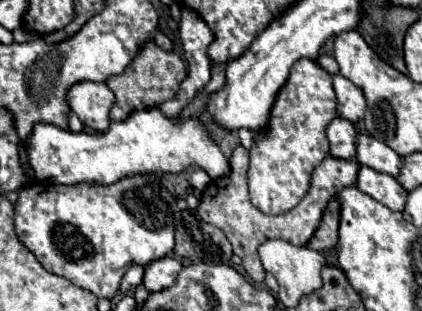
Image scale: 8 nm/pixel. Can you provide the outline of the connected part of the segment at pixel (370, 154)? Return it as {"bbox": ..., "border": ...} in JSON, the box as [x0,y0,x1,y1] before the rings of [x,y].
{"bbox":[356,135,402,177],"border":[[[358,135],[358,143],[356,143],[356,159],[360,165],[372,167],[378,173],[386,173],[392,177],[400,175],[402,169],[402,157],[390,149],[388,145],[384,145],[382,141],[370,137],[370,135]]]}

